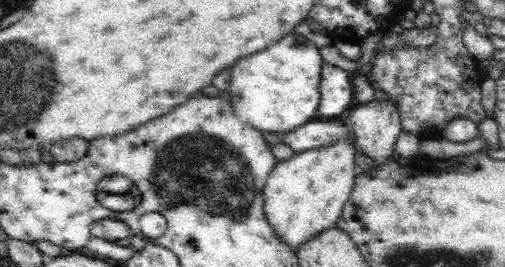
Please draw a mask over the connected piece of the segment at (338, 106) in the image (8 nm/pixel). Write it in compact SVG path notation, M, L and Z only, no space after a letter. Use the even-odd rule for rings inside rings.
M322 61L320 90L320 115L340 117L340 113L347 112L348 105L352 103L353 83L348 73L333 64Z

